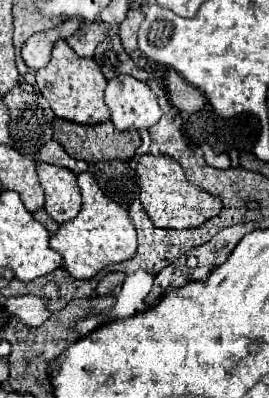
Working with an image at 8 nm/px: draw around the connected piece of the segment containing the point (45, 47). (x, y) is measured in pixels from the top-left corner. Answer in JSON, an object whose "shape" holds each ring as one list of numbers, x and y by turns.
{"shape":[[66,19,64,23,60,23,54,29,48,31,40,31,34,33,22,47,22,59,30,69,40,69,46,67,46,63,50,61,50,53,56,41,70,37,72,33,76,33,80,27,80,19]]}

